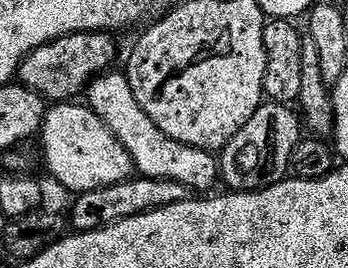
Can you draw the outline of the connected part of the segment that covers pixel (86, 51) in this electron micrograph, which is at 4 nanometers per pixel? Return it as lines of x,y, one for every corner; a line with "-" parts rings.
75,33
54,39
38,47
24,60
20,68
19,80
35,93
40,94
48,103
64,103
75,93
83,94
88,86
102,73
113,68
112,60
116,57
116,45
112,42
113,34

